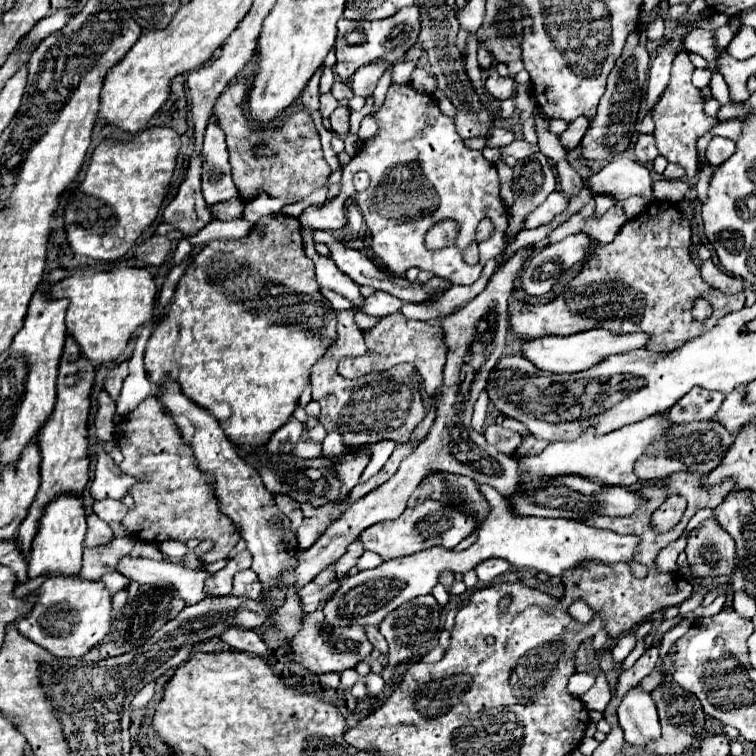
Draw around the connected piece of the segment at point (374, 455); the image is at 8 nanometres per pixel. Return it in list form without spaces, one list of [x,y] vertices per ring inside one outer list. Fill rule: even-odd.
[[[379,441],[379,443],[367,447],[367,451],[371,451],[371,461],[369,461],[369,465],[365,467],[365,473],[361,475],[361,481],[363,481],[363,483],[365,483],[369,477],[373,477],[373,475],[379,473],[379,469],[387,463],[389,455],[393,453],[393,449],[395,449],[395,443],[393,443],[393,441]]]

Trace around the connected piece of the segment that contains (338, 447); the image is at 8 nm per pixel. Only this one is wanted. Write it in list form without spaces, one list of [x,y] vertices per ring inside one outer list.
[[[333,431],[333,433],[329,433],[329,435],[325,437],[325,443],[323,443],[323,455],[325,455],[325,457],[339,457],[339,455],[343,455],[345,451],[347,451],[347,447],[343,445],[341,435],[339,435],[337,431]]]

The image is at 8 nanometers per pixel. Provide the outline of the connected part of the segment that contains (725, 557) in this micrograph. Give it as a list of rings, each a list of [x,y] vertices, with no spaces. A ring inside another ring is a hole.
[[[715,519],[703,521],[701,525],[697,525],[689,533],[685,553],[687,553],[687,563],[691,565],[691,573],[697,577],[697,579],[693,579],[695,585],[699,583],[699,579],[705,579],[705,577],[731,575],[733,569],[735,569],[735,543],[733,543],[733,537],[725,529],[721,529]]]

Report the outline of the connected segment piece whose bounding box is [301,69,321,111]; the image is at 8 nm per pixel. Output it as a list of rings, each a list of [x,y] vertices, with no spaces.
[[[321,69],[311,77],[309,87],[301,95],[301,103],[307,107],[307,111],[319,109],[319,77],[321,77]]]

